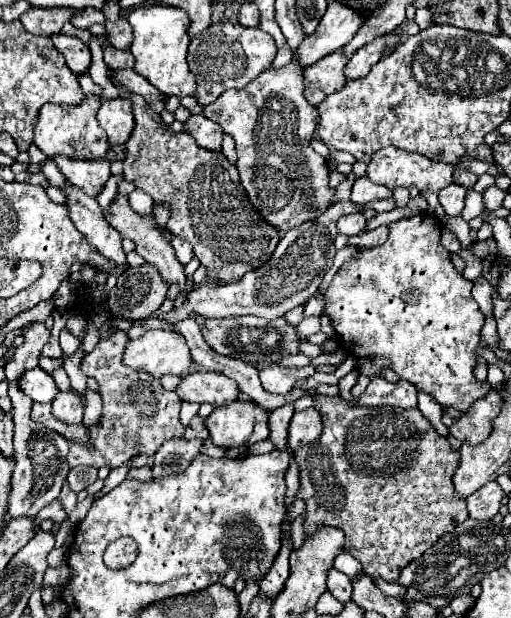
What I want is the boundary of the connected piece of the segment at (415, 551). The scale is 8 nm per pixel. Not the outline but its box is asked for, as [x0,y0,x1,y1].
[294,397,468,583]

